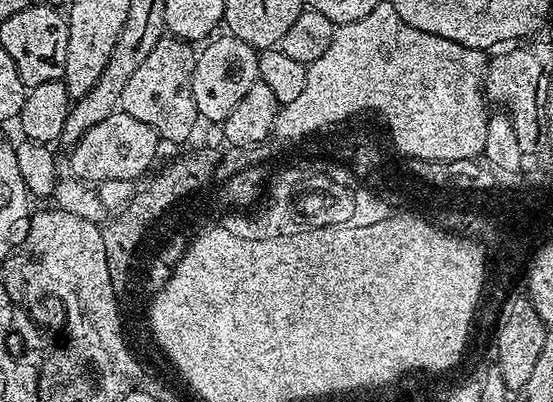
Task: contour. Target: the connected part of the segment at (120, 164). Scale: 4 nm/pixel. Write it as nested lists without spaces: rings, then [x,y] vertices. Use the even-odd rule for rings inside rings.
[[[117,110],[102,118],[98,126],[92,126],[71,149],[71,175],[85,182],[136,180],[155,162],[156,151],[160,147],[160,135],[150,126],[146,126],[146,122],[138,122],[138,118],[130,118],[130,114]]]

